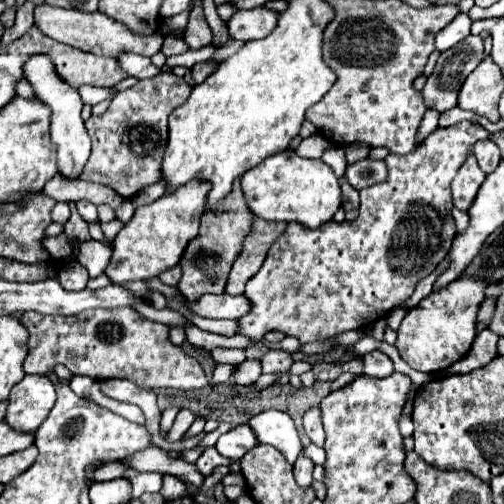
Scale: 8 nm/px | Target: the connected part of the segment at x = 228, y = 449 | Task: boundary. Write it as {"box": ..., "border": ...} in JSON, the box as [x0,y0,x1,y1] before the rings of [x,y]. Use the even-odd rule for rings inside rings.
{"box":[215,424,259,460],"border":[[[243,424],[243,426],[235,426],[229,432],[221,434],[215,448],[221,456],[233,460],[233,458],[243,458],[243,454],[249,452],[257,444],[259,442],[257,442],[255,434],[251,432],[251,428]]]}

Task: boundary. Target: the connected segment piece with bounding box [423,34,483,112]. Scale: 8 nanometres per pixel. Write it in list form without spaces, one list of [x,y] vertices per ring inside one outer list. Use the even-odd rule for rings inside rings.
[[[469,34],[463,42],[445,50],[439,56],[435,70],[427,78],[427,84],[423,88],[427,108],[435,108],[439,112],[453,108],[457,104],[459,88],[481,60],[483,60],[481,36]]]

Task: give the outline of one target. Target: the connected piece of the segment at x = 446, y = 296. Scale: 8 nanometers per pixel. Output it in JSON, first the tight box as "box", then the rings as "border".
{"box":[395,278,485,372],"border":[[[457,278],[447,288],[431,292],[403,318],[395,342],[399,356],[419,372],[439,372],[461,360],[475,338],[475,318],[483,298],[485,284],[477,278]]]}

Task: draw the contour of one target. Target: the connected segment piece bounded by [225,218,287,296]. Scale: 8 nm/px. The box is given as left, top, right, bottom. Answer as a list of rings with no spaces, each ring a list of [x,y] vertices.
[[[255,218],[255,226],[251,234],[243,242],[243,252],[239,254],[239,258],[231,268],[227,288],[225,288],[227,294],[231,296],[243,294],[245,282],[259,272],[271,244],[283,234],[285,226],[287,226],[285,222],[263,222],[261,218]]]

